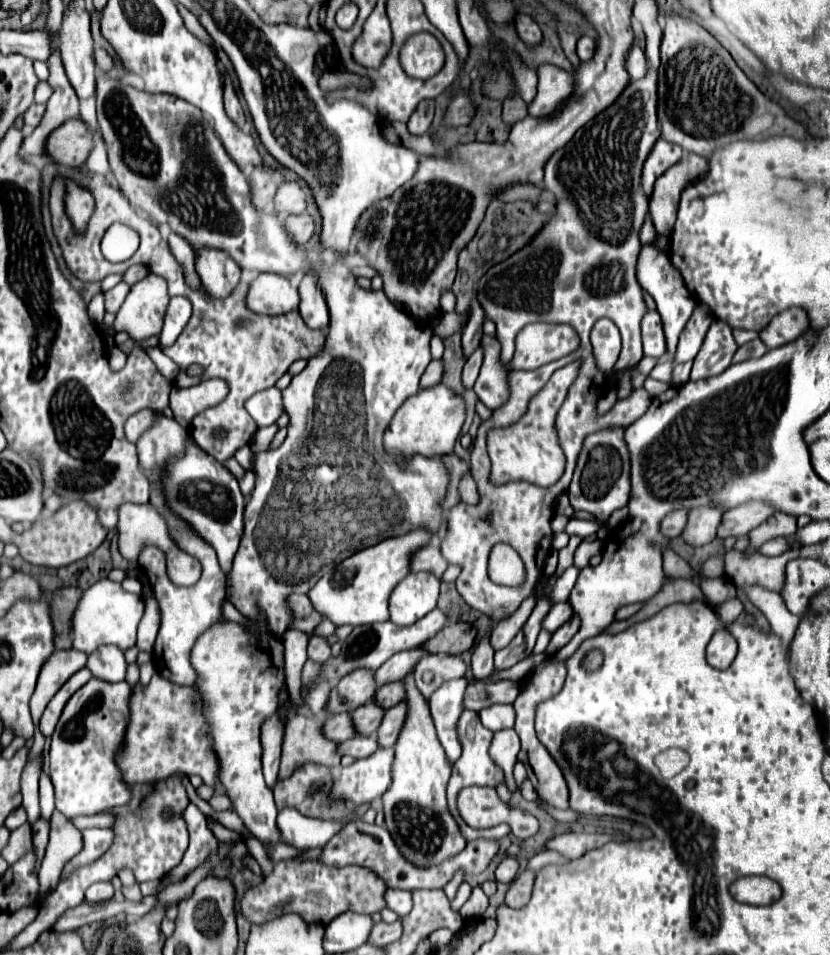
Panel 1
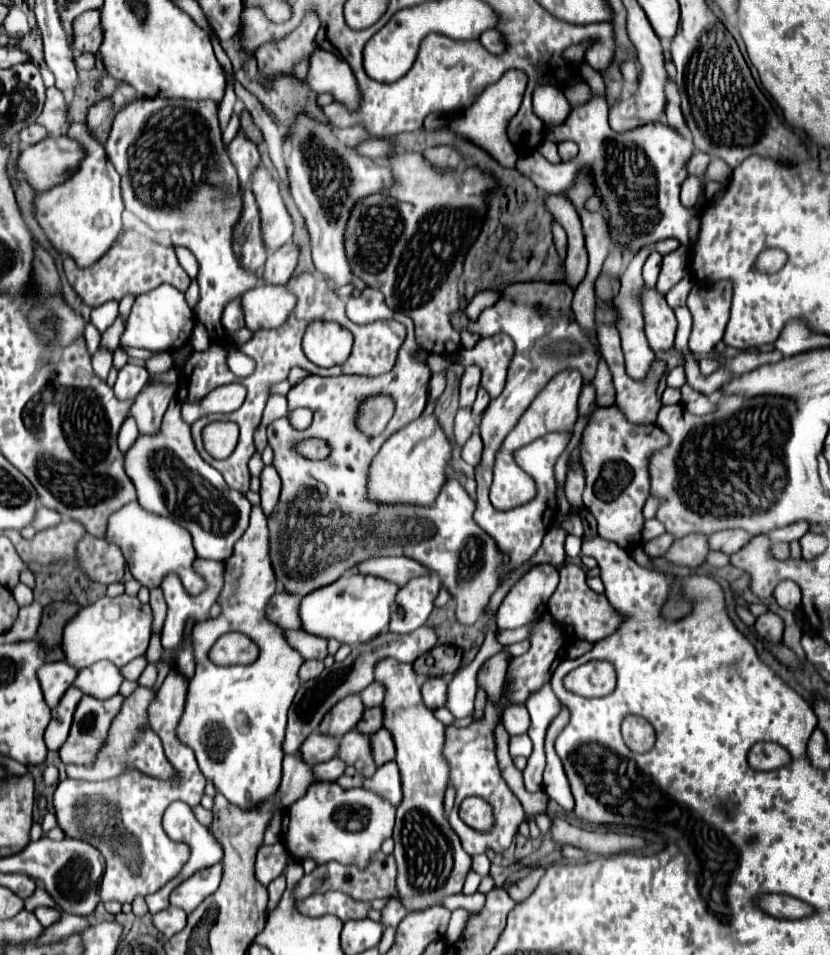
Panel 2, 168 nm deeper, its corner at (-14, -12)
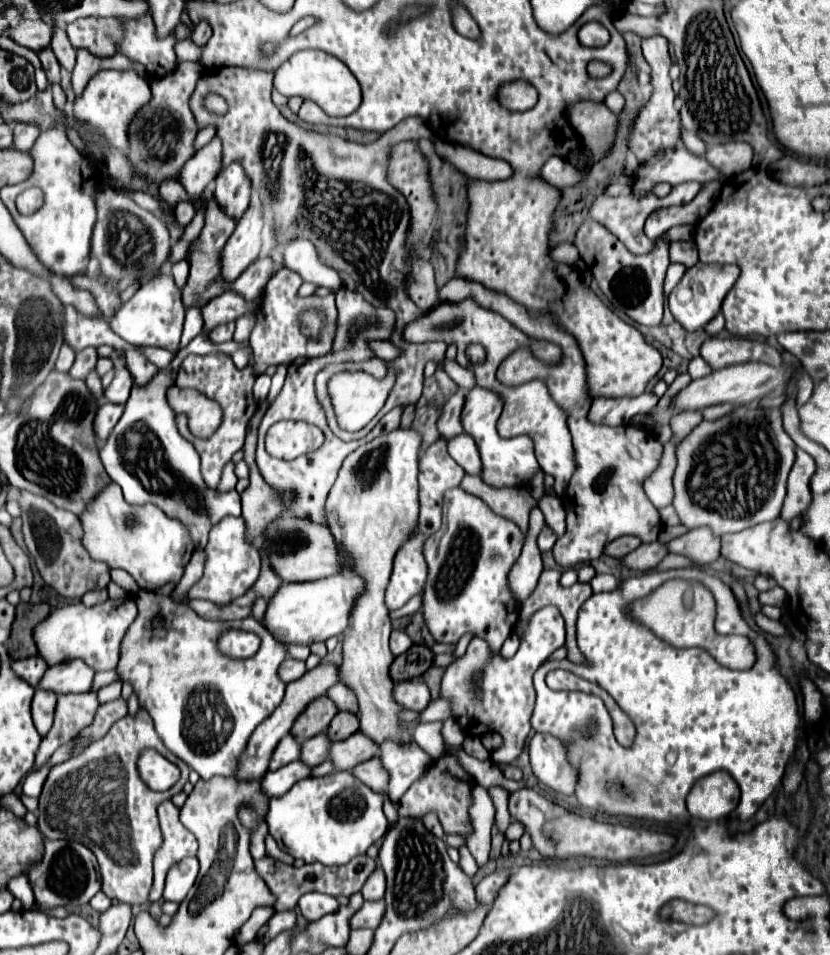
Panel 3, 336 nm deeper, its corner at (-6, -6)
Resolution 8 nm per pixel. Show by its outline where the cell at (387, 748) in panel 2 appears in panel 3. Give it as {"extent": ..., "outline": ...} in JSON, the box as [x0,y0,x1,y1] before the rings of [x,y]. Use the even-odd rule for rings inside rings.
{"extent":[330,732,380,770],"outline":[[[354,732],[350,738],[332,744],[330,760],[336,770],[350,770],[374,756],[378,756],[380,746],[374,744],[364,732]]]}

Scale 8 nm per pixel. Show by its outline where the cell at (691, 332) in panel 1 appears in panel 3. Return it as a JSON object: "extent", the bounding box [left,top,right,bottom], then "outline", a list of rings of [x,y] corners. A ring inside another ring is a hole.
{"extent":[668,262,740,332],"outline":[[[698,262],[696,266],[688,268],[684,278],[678,282],[678,286],[672,290],[672,294],[668,298],[670,312],[674,314],[676,322],[686,332],[702,330],[720,312],[722,300],[728,294],[728,290],[734,286],[738,276],[740,276],[740,268],[736,264],[734,266],[706,266],[706,264]]]}

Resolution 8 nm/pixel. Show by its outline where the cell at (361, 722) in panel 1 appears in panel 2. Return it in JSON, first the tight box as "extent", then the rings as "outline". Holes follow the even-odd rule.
{"extent":[336,730,377,779],"outline":[[[350,730],[348,734],[344,734],[336,758],[353,766],[366,779],[370,779],[377,769],[370,758],[370,736],[358,734],[358,730]]]}

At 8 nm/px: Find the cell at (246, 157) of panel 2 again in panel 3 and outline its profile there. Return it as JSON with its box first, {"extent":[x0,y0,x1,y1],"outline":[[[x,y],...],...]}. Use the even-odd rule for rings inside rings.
{"extent":[214,162,250,220],"outline":[[[230,162],[228,168],[218,174],[214,198],[224,208],[224,212],[236,220],[246,212],[250,204],[250,178],[244,176],[240,162]]]}

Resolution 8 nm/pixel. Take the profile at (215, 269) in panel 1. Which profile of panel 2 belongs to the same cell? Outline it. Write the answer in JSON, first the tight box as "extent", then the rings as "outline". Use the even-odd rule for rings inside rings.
{"extent":[222,298,244,332],"outline":[[[236,298],[234,302],[230,302],[222,314],[222,326],[226,328],[226,332],[236,332],[244,326],[244,316],[242,316],[242,308],[240,308],[240,298]]]}

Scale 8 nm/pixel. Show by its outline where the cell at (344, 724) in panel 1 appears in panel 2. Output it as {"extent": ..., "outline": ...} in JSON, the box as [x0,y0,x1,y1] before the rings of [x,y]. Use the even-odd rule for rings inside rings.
{"extent":[298,732,338,766],"outline":[[[314,732],[310,734],[310,738],[306,738],[306,742],[300,746],[298,754],[300,758],[310,764],[310,766],[316,766],[320,762],[328,762],[330,758],[334,758],[336,750],[338,750],[338,738],[332,738],[332,736],[326,736],[326,734],[320,734],[320,732]]]}

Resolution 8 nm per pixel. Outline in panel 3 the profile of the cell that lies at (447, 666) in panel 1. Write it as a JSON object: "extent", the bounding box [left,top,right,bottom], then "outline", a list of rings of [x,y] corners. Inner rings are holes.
{"extent":[394,678,430,712],"outline":[[[422,678],[404,680],[404,682],[396,684],[394,698],[400,700],[400,704],[406,706],[408,710],[422,712],[428,706],[428,702],[430,702],[430,688],[426,686],[426,682]]]}

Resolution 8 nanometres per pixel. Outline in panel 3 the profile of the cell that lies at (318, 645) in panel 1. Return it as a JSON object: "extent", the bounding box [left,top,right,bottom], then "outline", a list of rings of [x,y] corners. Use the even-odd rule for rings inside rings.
{"extent":[278,658,306,684],"outline":[[[286,658],[282,662],[282,668],[278,670],[278,674],[282,676],[282,680],[286,684],[292,682],[292,680],[298,680],[300,676],[304,676],[304,672],[306,672],[306,664],[300,662],[300,660],[292,660],[292,658]]]}

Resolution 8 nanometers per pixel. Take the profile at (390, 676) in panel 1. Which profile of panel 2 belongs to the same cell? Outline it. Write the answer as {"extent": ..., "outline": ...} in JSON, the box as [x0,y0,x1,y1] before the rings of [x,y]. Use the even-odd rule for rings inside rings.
{"extent":[360,682,384,708],"outline":[[[372,682],[370,686],[366,686],[366,690],[360,692],[360,698],[362,698],[362,704],[364,704],[366,708],[380,706],[382,700],[384,700],[384,688],[382,688],[378,682]]]}

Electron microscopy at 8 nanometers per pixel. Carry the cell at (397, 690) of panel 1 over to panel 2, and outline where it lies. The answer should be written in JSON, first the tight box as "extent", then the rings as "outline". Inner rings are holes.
{"extent":[356,708,382,736],"outline":[[[368,708],[368,710],[364,710],[356,730],[370,736],[370,734],[378,732],[380,728],[382,728],[382,708]]]}

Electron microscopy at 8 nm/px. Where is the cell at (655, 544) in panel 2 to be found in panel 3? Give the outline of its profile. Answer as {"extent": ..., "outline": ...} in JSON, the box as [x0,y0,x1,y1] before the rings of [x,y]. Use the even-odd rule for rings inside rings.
{"extent":[606,536,642,558],"outline":[[[622,536],[622,538],[614,540],[614,544],[610,544],[610,548],[606,548],[606,554],[622,558],[622,556],[628,556],[630,552],[634,552],[640,544],[642,544],[642,540],[638,540],[636,536]]]}

